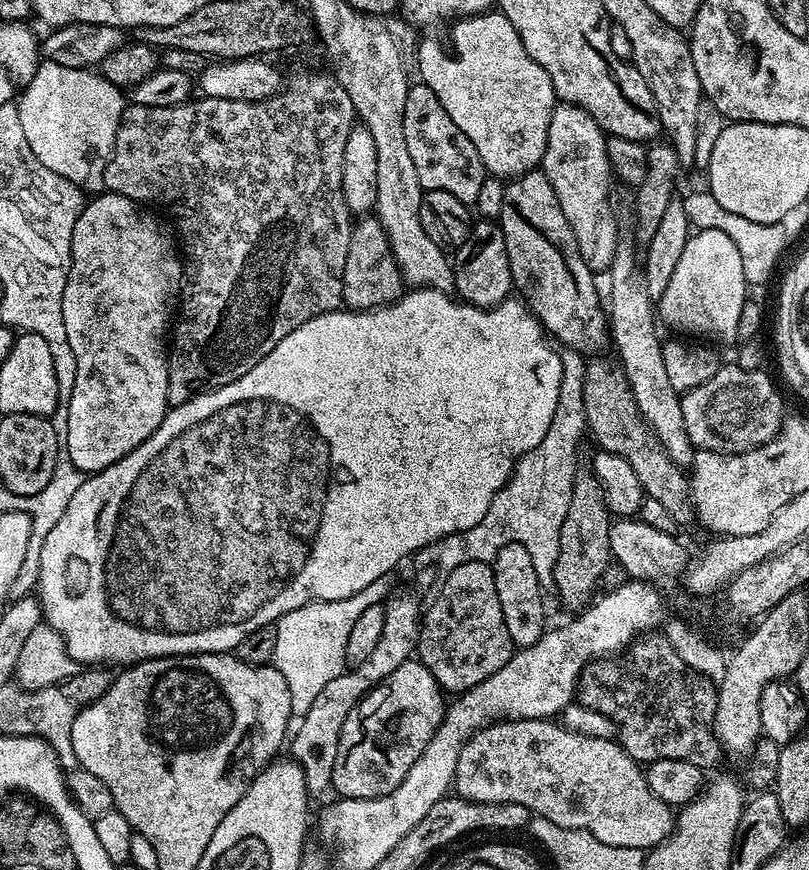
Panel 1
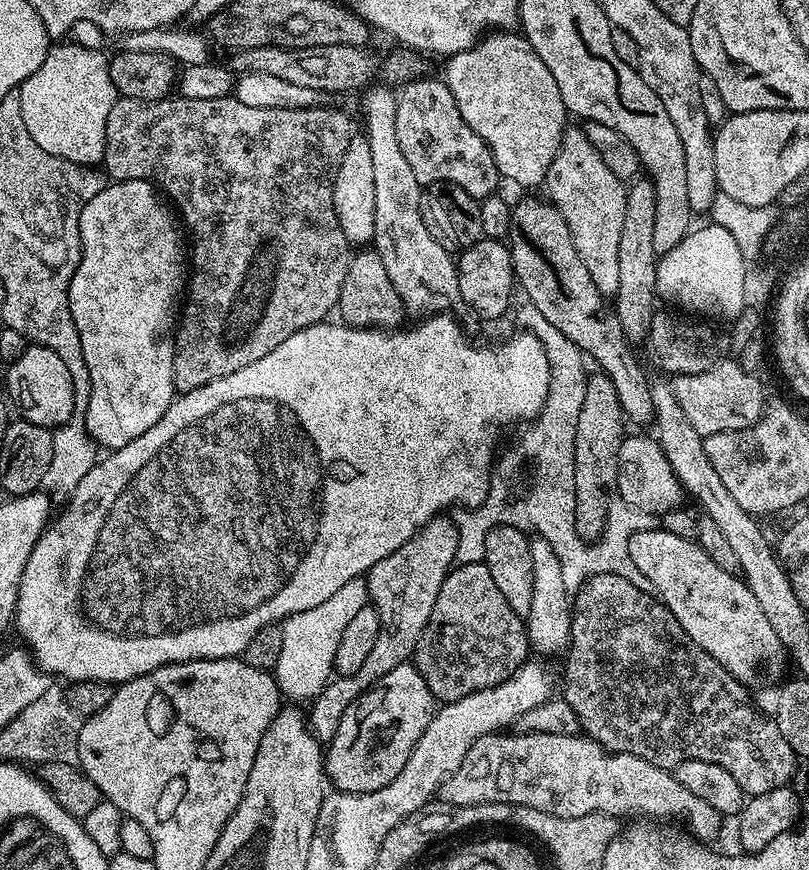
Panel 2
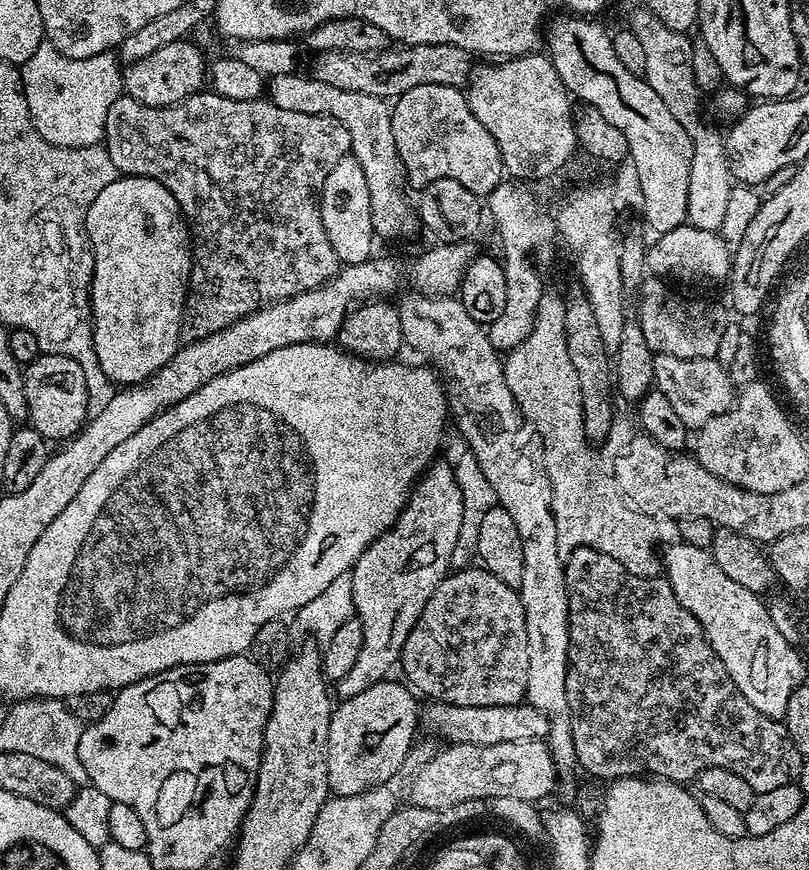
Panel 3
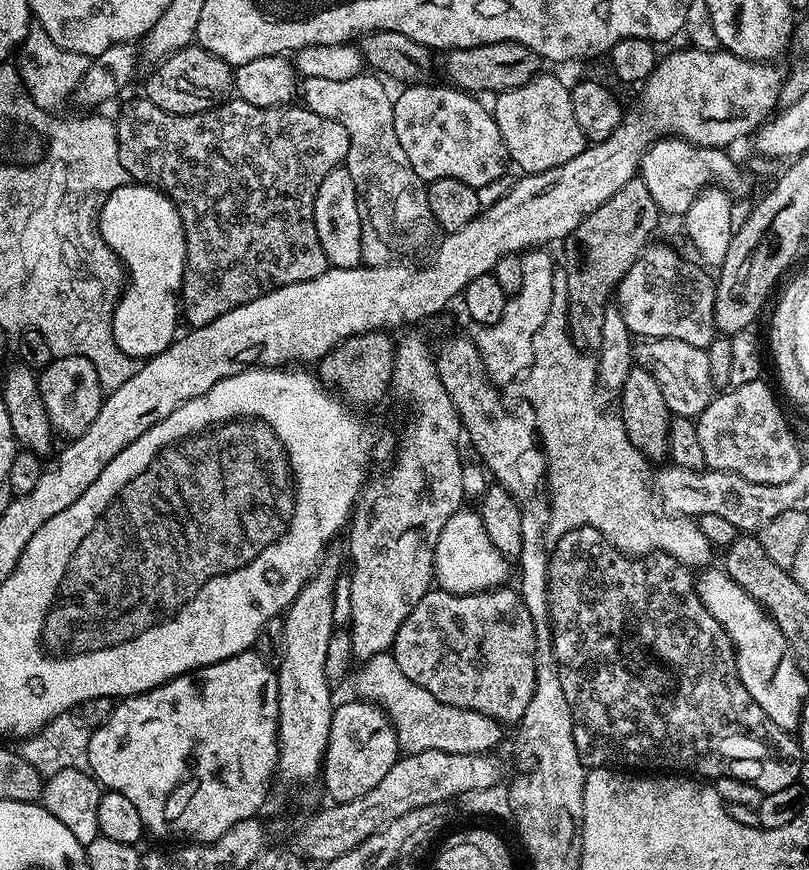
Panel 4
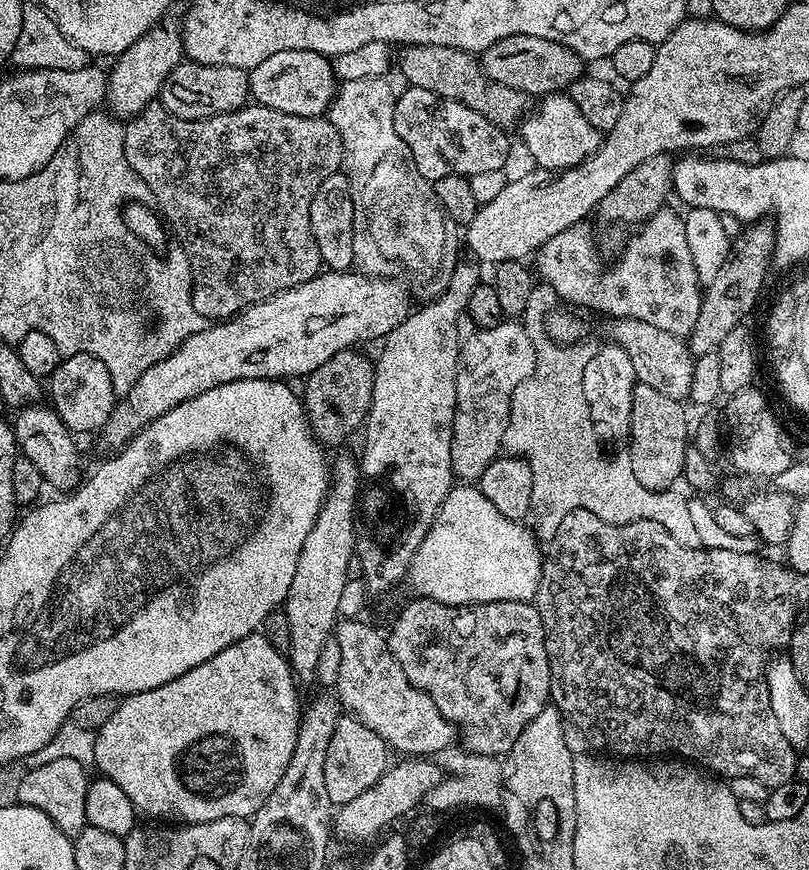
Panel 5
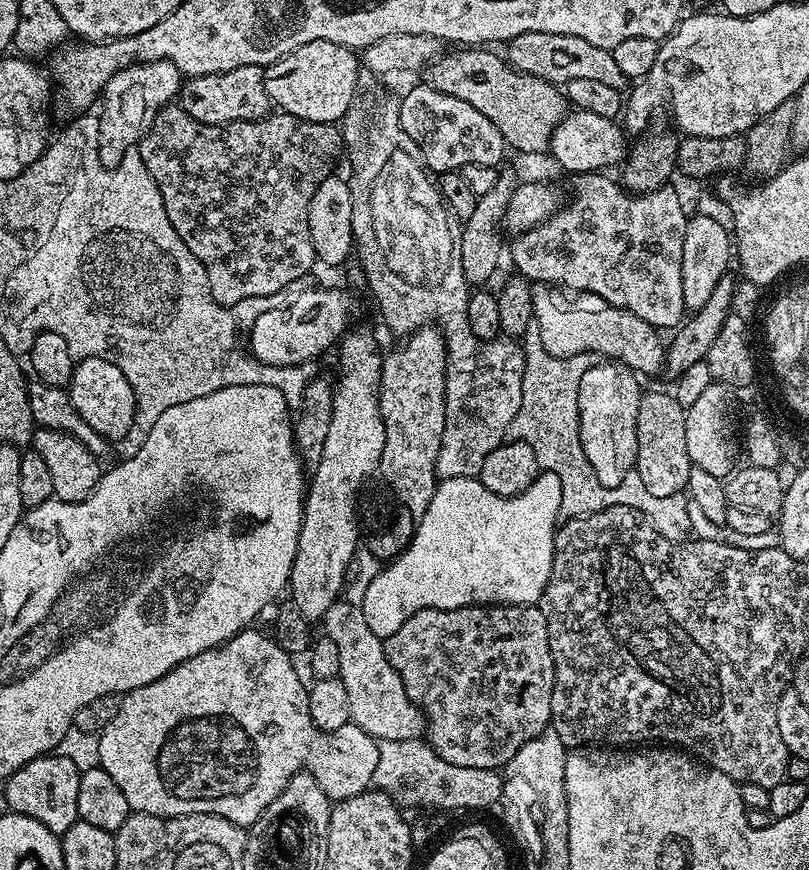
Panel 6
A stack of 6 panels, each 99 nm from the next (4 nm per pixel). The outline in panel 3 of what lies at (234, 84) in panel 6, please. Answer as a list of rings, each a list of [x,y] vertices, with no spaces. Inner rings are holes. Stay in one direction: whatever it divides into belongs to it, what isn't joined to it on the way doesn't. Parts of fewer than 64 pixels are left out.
[[[185,38],[178,42],[170,42],[170,46],[162,46],[154,50],[146,58],[127,65],[123,69],[123,91],[146,106],[161,108],[182,102],[194,93],[201,91],[206,84],[206,60],[196,44]]]

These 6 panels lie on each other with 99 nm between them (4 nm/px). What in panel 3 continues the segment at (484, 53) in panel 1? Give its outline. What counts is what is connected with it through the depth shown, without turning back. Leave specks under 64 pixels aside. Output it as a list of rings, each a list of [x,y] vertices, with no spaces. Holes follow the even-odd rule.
[[[529,54],[504,58],[499,62],[484,62],[480,69],[475,69],[467,85],[466,95],[470,110],[474,110],[474,118],[478,118],[478,122],[490,130],[490,138],[498,142],[504,170],[509,177],[527,182],[544,180],[547,176],[554,175],[571,158],[572,151],[577,151],[572,121],[574,104],[562,78],[558,78],[558,70],[554,70],[547,55]]]

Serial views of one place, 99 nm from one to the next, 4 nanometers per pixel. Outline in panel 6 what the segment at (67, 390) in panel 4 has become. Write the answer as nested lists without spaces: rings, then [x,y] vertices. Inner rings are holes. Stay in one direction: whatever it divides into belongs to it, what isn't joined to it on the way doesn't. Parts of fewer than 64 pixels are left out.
[[[100,356],[79,361],[72,370],[70,399],[76,413],[86,418],[86,422],[90,422],[90,426],[94,426],[94,430],[109,441],[120,440],[128,431],[133,431],[138,397],[130,382],[126,382],[126,374],[122,374],[114,362],[103,360]]]

